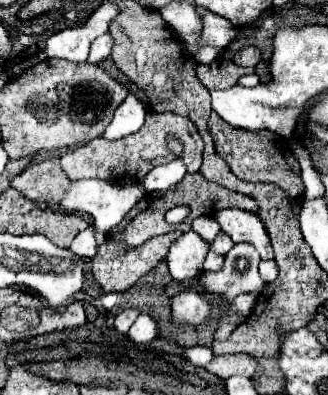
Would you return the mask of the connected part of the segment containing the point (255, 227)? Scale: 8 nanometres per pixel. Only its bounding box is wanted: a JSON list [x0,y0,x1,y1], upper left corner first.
[213,208,273,260]

